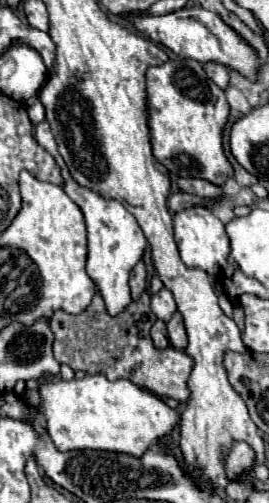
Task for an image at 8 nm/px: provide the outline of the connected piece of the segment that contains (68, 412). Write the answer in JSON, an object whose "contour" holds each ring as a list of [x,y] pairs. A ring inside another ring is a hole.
{"contour":[[[87,375],[83,379],[41,383],[39,413],[47,419],[47,431],[59,451],[101,449],[141,457],[151,445],[169,435],[179,425],[179,413],[157,395],[137,387],[127,379],[109,381],[105,375]]]}

